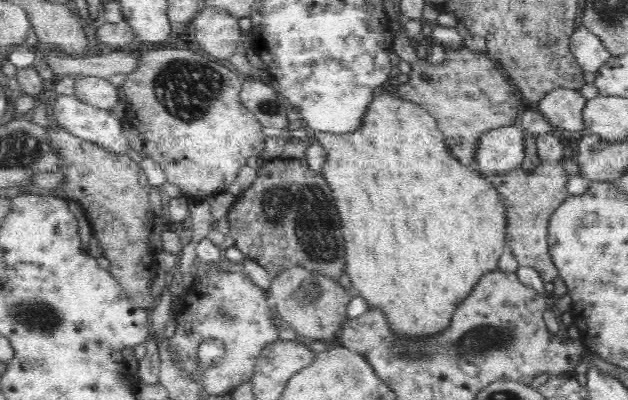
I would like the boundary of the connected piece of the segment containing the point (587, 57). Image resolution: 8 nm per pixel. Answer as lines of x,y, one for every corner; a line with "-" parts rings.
583,26
571,35
572,55
585,71
596,72
612,58
612,53
602,45
602,41

